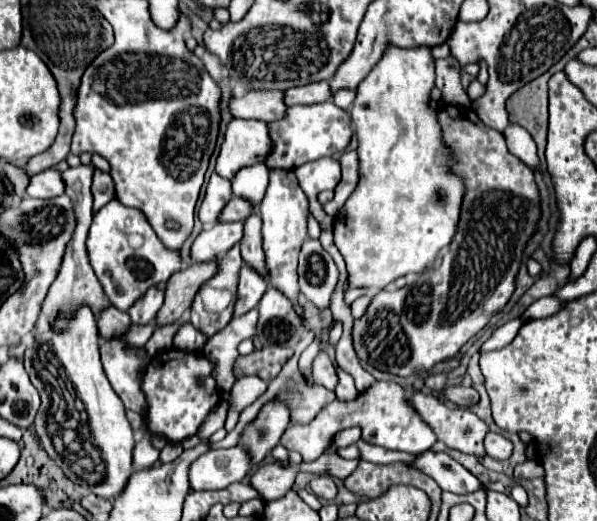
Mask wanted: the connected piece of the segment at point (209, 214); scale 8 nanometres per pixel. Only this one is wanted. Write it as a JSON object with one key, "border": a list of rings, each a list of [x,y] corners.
{"border":[[[213,173],[205,191],[205,199],[199,209],[199,219],[203,225],[213,225],[227,201],[231,199],[231,181]]]}

